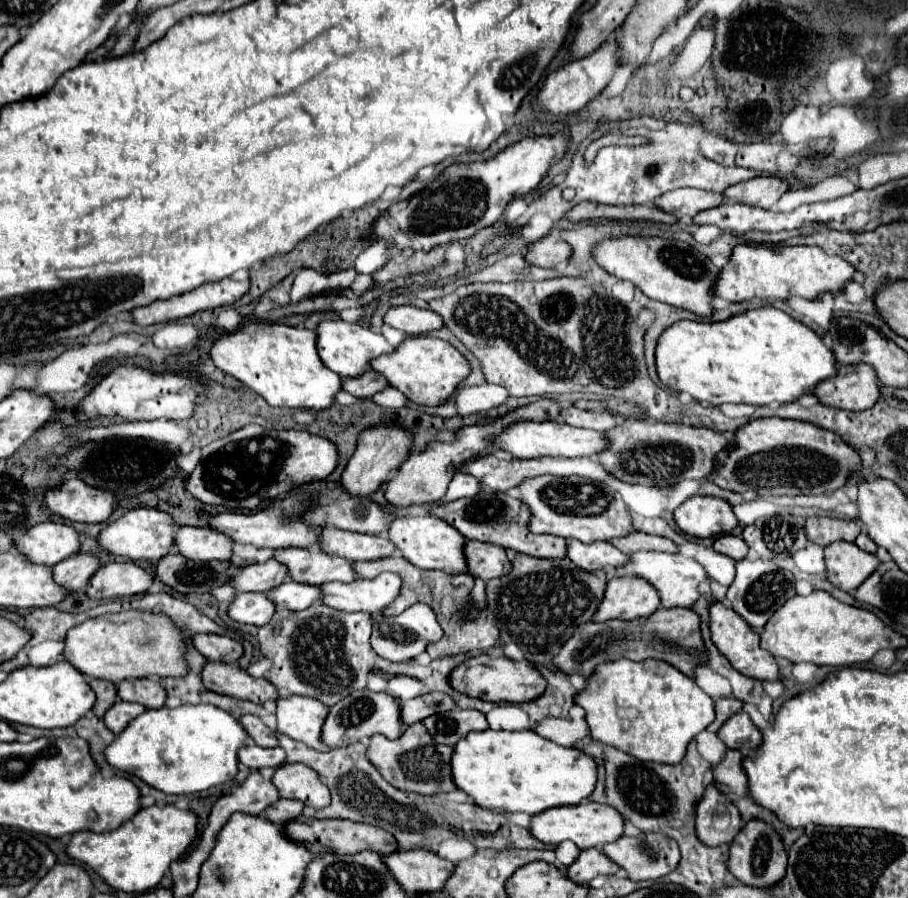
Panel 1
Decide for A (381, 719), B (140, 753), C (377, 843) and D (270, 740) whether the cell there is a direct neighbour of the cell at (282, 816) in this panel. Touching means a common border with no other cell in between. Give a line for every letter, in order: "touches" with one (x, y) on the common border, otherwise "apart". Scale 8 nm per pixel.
A: apart
B: apart
C: touches (294, 819)
D: apart

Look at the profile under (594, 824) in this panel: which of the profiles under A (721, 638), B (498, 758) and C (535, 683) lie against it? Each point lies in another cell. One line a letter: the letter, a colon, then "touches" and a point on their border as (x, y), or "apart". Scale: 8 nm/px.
A: apart
B: touches (558, 806)
C: apart

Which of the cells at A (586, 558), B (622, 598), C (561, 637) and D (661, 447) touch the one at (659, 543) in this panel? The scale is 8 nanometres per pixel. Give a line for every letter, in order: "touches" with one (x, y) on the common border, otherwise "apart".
A: touches (619, 549)
B: apart
C: apart
D: apart

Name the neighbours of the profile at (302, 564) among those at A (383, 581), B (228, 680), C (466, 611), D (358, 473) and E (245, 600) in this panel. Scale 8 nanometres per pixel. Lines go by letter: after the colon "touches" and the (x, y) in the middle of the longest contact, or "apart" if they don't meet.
A: touches (339, 581)
B: apart
C: touches (355, 569)
D: apart
E: apart

